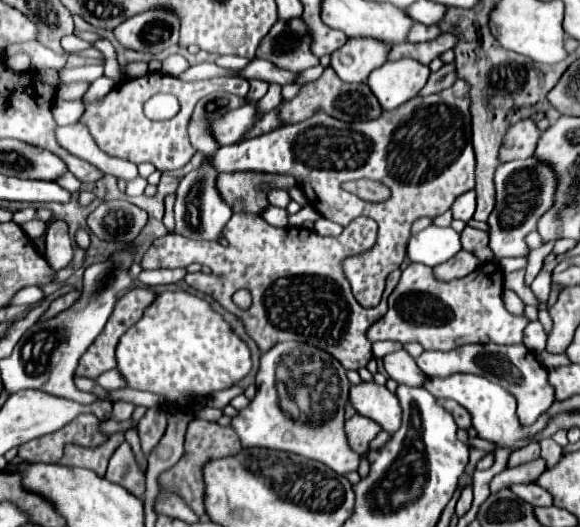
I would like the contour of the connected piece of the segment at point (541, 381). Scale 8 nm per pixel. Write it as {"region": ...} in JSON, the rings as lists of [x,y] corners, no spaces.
{"region":[[[466,344],[450,352],[422,352],[422,356],[416,360],[420,370],[434,378],[446,378],[450,374],[478,374],[488,378],[490,382],[496,382],[508,390],[516,402],[518,402],[518,418],[520,424],[530,426],[536,422],[540,414],[544,414],[552,402],[554,402],[554,390],[548,384],[548,372],[542,366],[542,362],[536,358],[534,352],[530,352],[524,344],[512,344],[512,346],[500,346],[500,344]]]}

